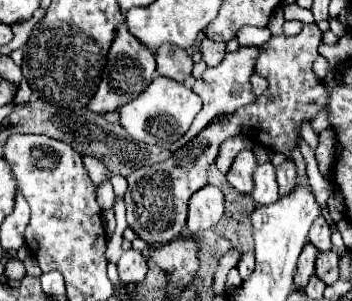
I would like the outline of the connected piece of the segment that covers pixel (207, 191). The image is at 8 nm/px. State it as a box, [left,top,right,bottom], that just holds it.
[189,185,225,235]

